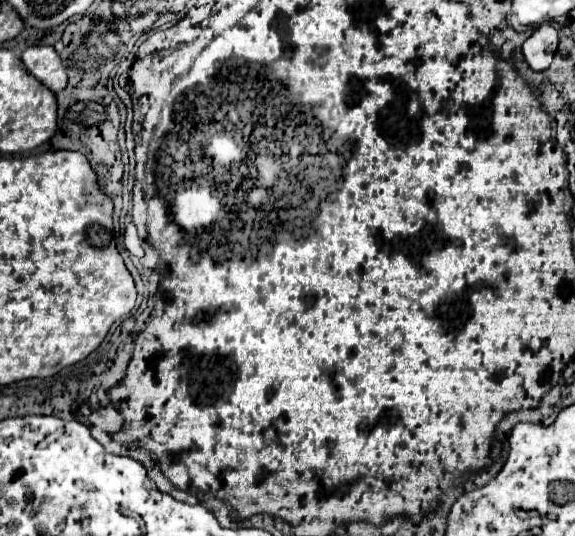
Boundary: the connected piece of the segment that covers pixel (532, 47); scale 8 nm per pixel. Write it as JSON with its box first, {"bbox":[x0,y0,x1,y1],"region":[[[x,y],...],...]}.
{"bbox":[523,23,557,71],"region":[[[541,23],[535,33],[523,43],[523,55],[525,61],[533,71],[545,71],[549,69],[553,55],[557,51],[557,29],[553,29],[549,23]]]}

